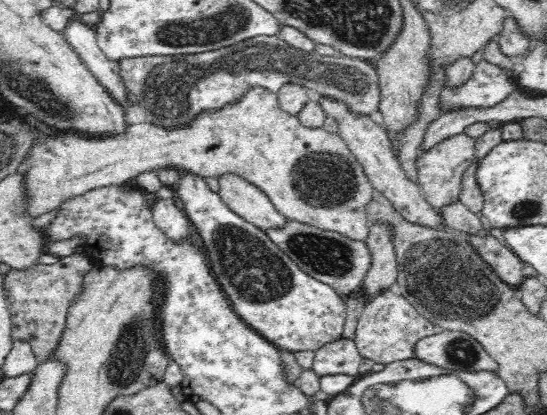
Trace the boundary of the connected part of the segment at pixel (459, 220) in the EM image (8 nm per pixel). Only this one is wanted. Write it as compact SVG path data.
M459 199L439 207L438 212L451 230L466 234L496 232L486 224L480 214L472 213Z

